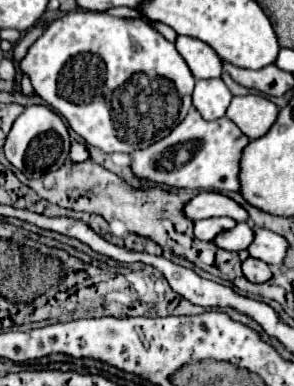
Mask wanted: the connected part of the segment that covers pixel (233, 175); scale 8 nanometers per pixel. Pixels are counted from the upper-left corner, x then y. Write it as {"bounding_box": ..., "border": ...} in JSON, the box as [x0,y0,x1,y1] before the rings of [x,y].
{"bounding_box":[132,108,250,192],"border":[[[192,108],[190,114],[166,138],[132,154],[132,172],[138,178],[174,188],[238,192],[240,158],[248,144],[250,138],[230,118],[224,116],[220,120],[208,122],[198,114],[198,110]]]}

